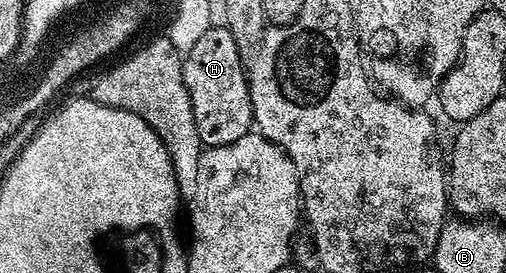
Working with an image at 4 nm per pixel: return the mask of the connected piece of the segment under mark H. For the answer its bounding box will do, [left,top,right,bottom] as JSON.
[182,24,253,146]

